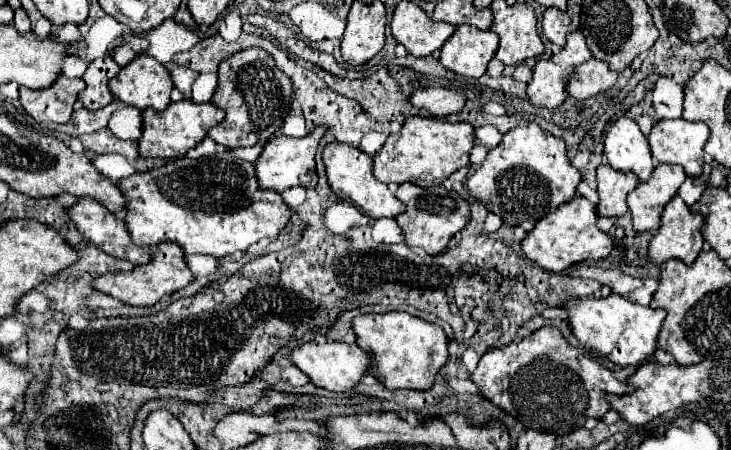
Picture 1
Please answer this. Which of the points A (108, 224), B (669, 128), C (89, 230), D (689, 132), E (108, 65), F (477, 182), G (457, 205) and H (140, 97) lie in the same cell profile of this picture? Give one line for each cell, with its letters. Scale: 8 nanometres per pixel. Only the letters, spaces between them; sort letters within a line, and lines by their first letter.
A C
B D
E
F
G
H

